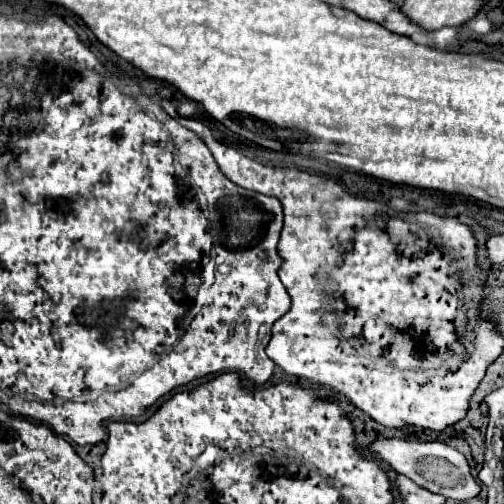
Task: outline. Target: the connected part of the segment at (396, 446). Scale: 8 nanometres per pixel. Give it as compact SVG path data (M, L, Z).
M377 439L371 447L373 455L377 459L381 459L383 463L391 465L397 473L409 477L413 483L445 495L447 499L455 499L459 503L465 503L473 497L479 495L481 487L475 483L473 475L471 475L471 467L465 459L465 455L441 441L433 441L433 443L421 443L421 441L399 441L399 439Z

